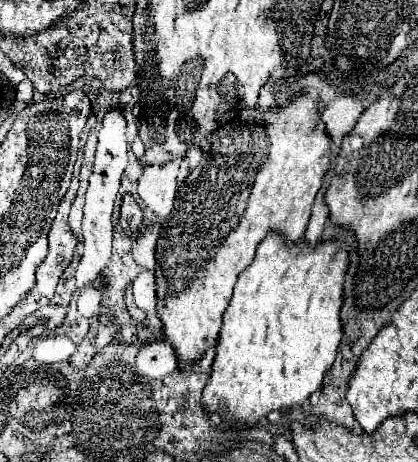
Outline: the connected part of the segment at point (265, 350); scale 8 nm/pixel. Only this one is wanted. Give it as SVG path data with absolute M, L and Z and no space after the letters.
M270 231L270 235L262 239L254 261L240 273L232 301L224 313L210 381L202 393L204 409L210 415L232 415L234 423L258 423L270 411L302 405L322 387L342 339L340 309L348 263L348 249L334 239L320 241L314 247L304 239L288 243L284 235L276 231Z

